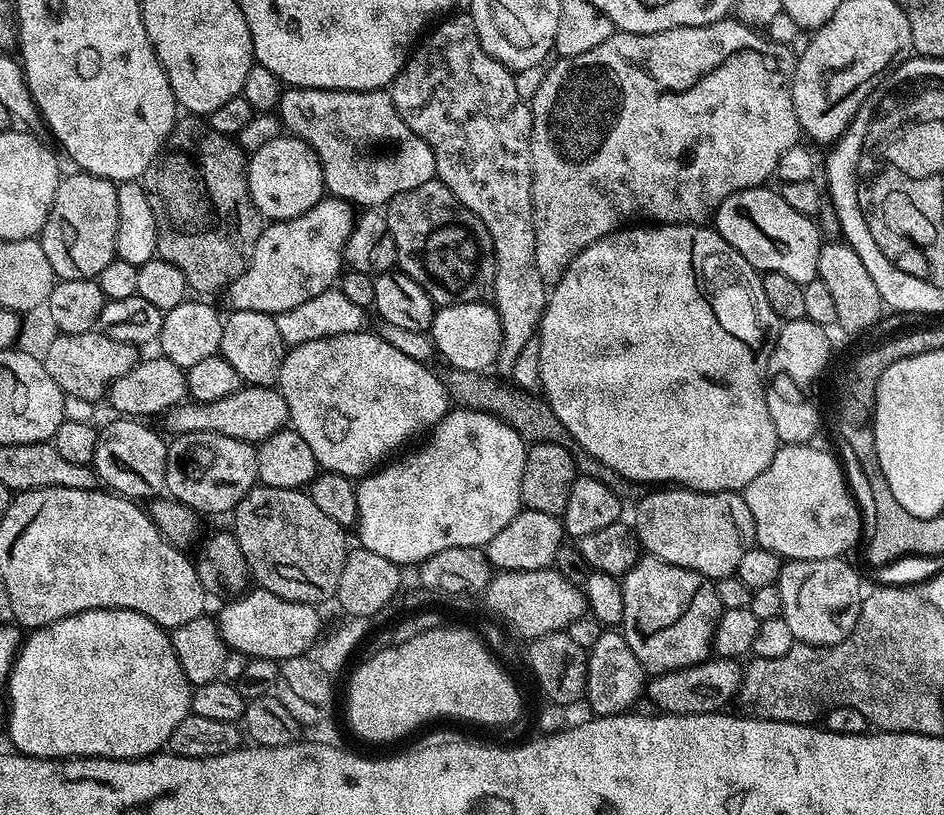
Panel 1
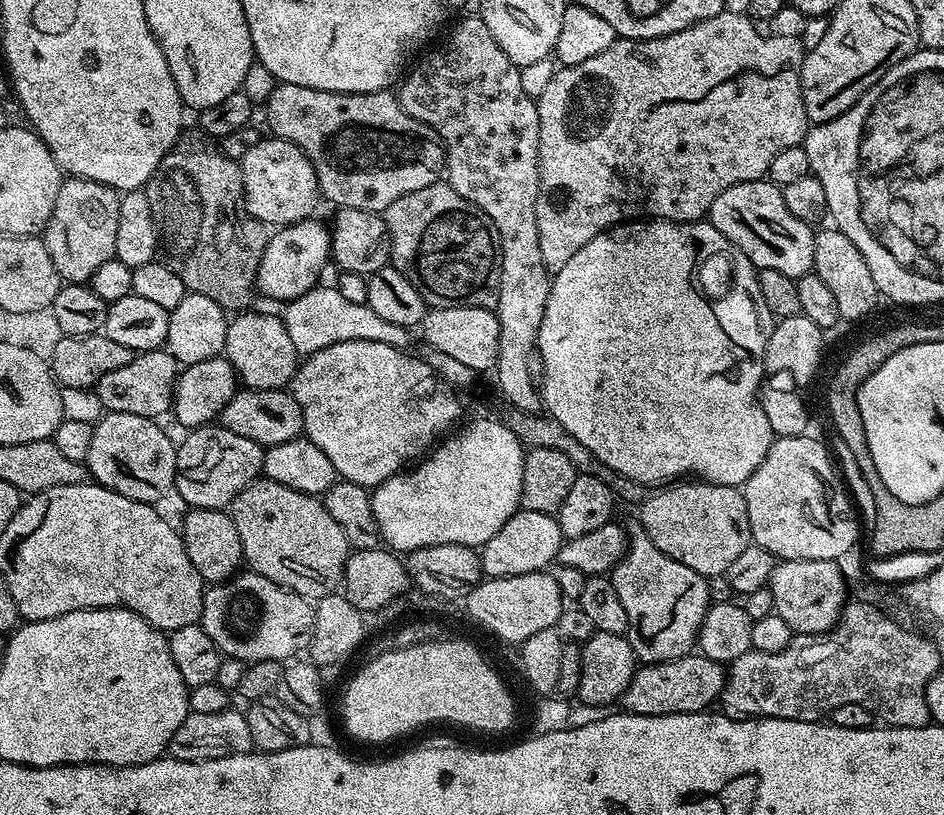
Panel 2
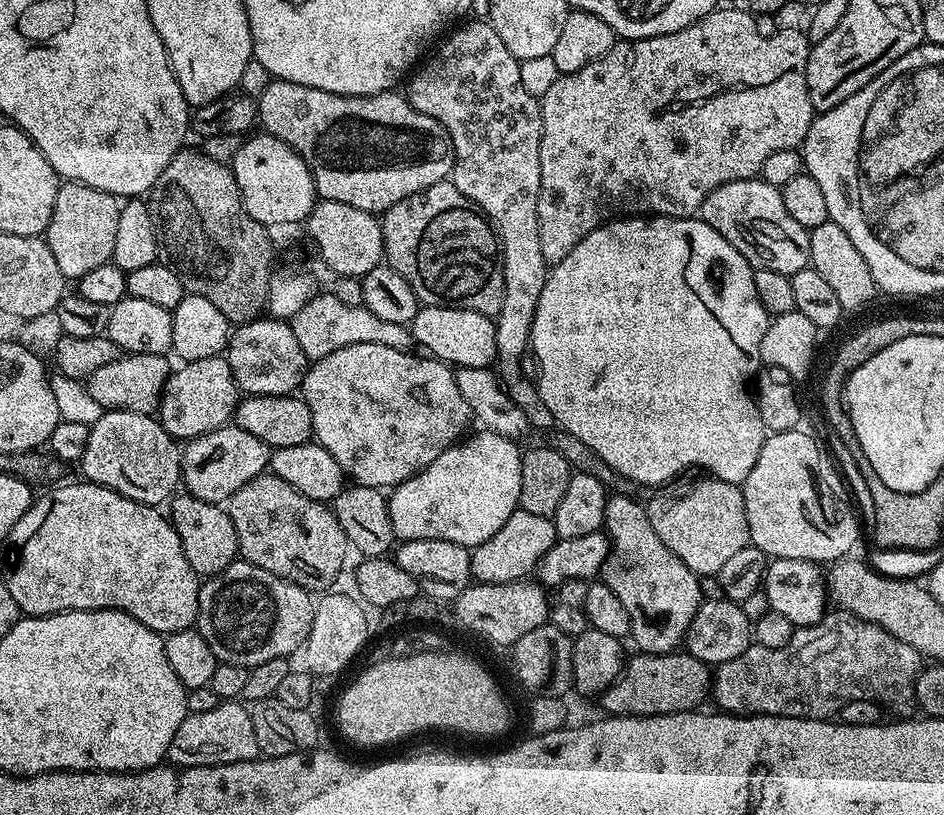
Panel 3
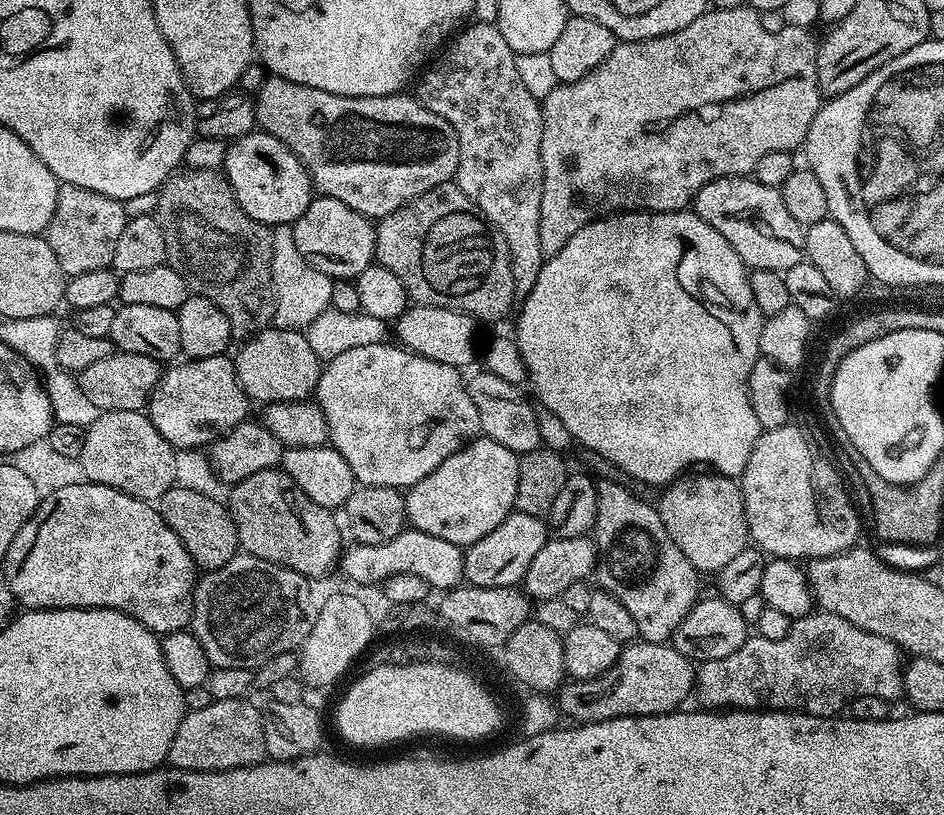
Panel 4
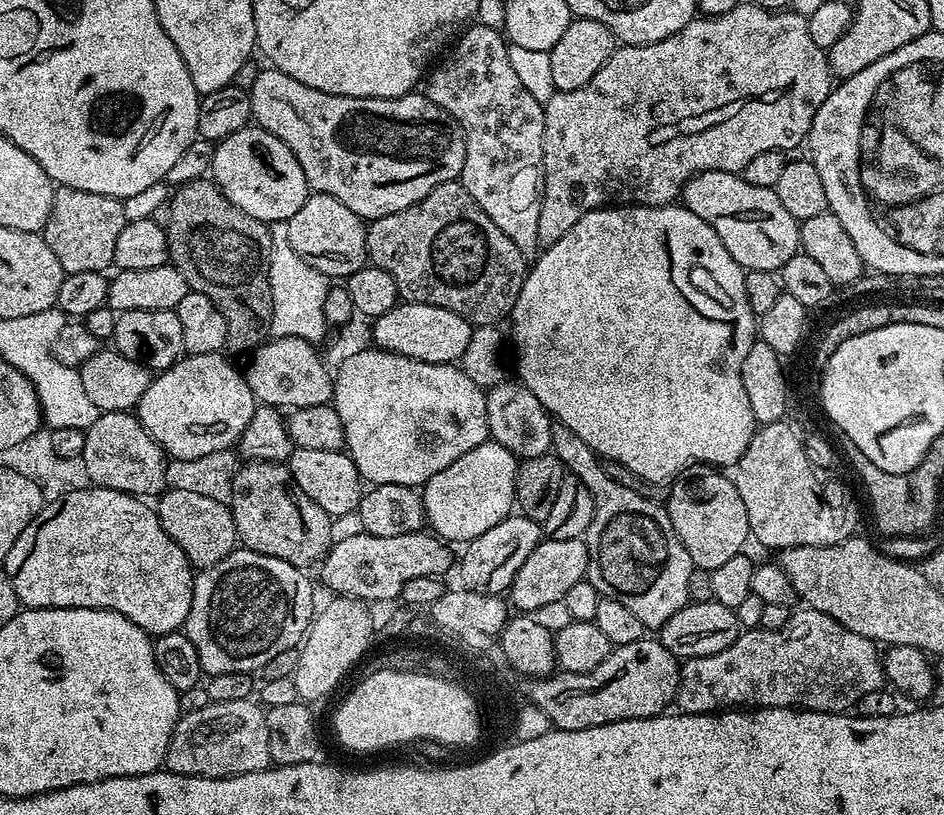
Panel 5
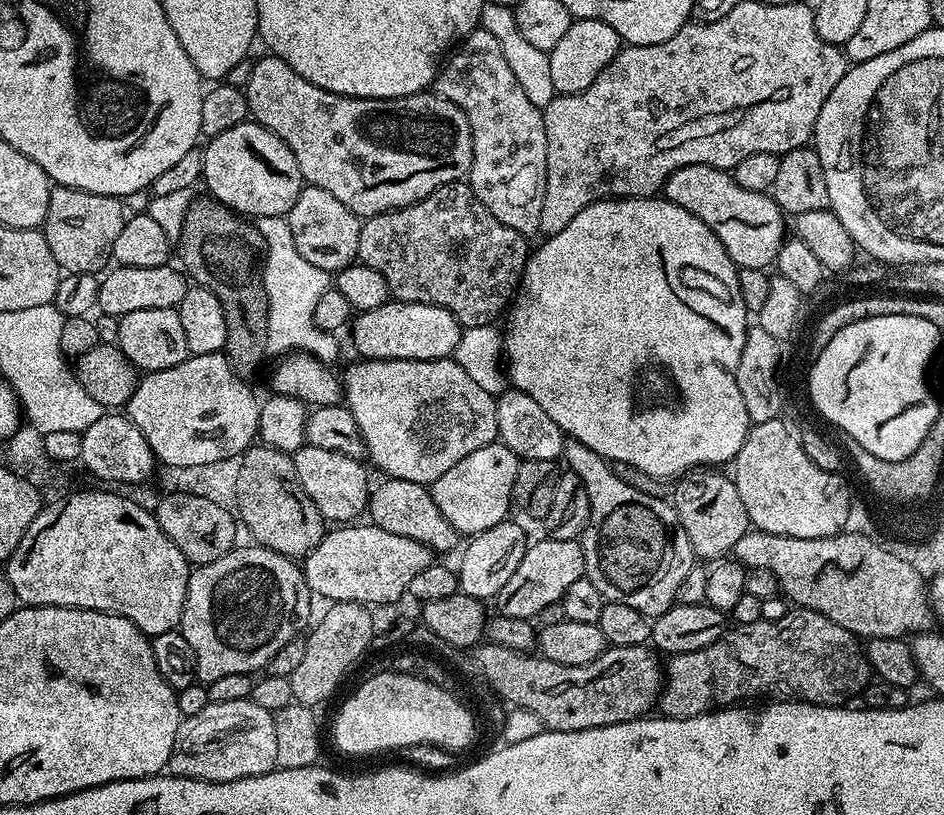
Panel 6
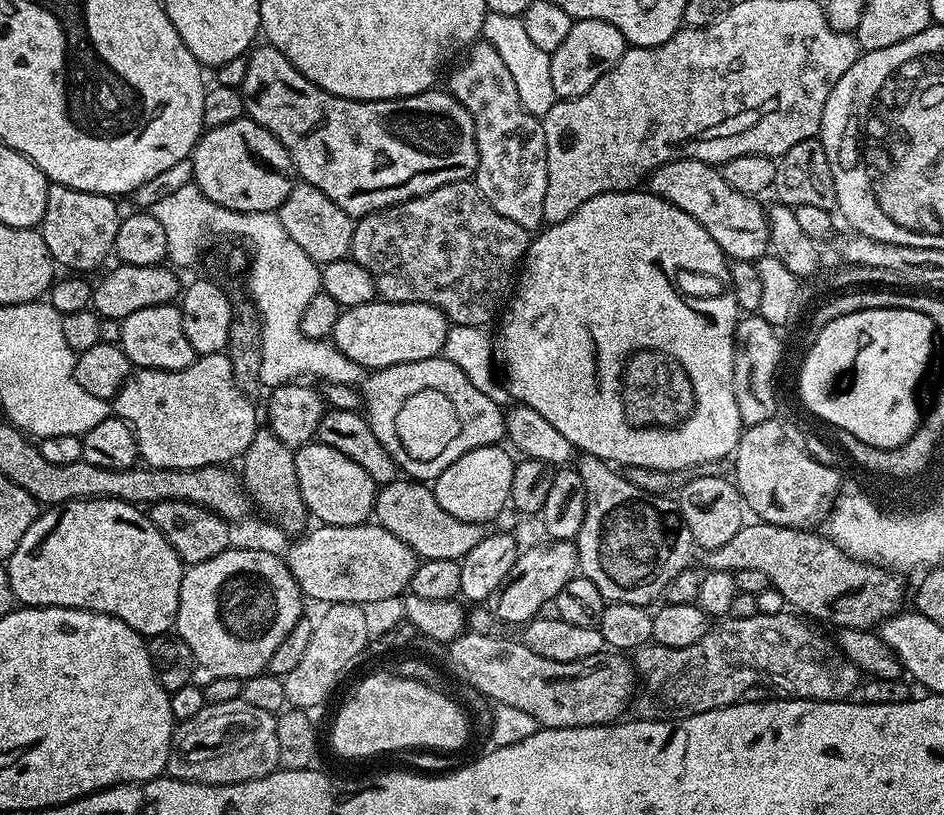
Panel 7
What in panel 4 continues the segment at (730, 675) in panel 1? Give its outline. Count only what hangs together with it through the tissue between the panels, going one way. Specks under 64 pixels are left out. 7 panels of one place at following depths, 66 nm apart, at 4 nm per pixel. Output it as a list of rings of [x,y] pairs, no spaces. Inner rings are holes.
[[[637,639],[635,642],[629,642],[620,649],[620,656],[598,678],[590,680],[572,680],[565,683],[559,689],[555,697],[557,708],[563,715],[569,716],[569,721],[581,724],[600,724],[603,720],[613,720],[623,716],[661,716],[667,712],[675,712],[681,707],[684,699],[691,697],[694,692],[696,682],[696,668],[693,661],[687,660],[678,650],[674,650],[671,643],[665,642],[655,644],[649,640]]]

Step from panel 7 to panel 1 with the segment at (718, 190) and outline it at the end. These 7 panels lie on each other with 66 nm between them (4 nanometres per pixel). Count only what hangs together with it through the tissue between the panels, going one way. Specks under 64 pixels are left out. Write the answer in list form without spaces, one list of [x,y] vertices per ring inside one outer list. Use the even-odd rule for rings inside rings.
[[[761,186],[730,194],[730,198],[716,208],[714,227],[723,240],[734,246],[736,256],[749,269],[757,268],[760,274],[786,274],[786,278],[794,278],[794,282],[802,285],[817,279],[821,229],[813,217],[794,210],[776,188]]]

